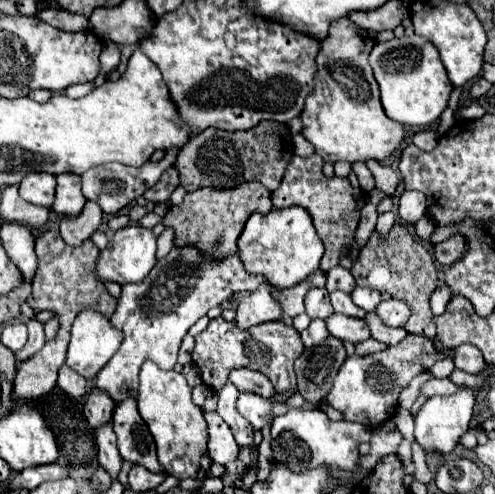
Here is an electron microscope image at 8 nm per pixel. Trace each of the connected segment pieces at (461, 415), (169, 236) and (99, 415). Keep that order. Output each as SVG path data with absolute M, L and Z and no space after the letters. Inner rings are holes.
M461 386L453 396L429 398L415 416L415 440L417 440L417 444L427 454L429 452L451 454L457 448L459 438L469 430L473 406L475 406L475 392L471 388L465 388L465 386Z
M163 230L163 234L157 238L157 260L165 258L171 248L173 248L173 230Z
M91 390L85 396L85 406L83 406L83 416L89 422L91 428L99 428L107 422L111 422L111 414L113 414L113 400L105 394L105 392L97 392Z

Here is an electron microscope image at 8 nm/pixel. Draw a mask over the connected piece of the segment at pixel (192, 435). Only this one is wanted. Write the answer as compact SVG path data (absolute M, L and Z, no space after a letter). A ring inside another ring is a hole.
M145 362L141 368L141 388L139 388L139 414L147 422L155 444L157 458L165 468L165 474L183 478L197 478L201 468L201 456L207 454L207 424L203 418L203 410L193 404L191 388L183 374L173 370L165 372L157 368L153 362Z

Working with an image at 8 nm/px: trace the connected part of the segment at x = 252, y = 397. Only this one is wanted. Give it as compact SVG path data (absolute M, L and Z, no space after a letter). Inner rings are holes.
M239 394L237 410L253 424L255 430L261 430L271 424L273 402L261 398L257 394Z

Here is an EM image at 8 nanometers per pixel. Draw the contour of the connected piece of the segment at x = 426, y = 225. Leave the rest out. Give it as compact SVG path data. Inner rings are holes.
M423 216L417 224L415 224L415 234L421 238L421 240L429 240L431 234L435 230L435 224L433 220L429 220L429 216Z

